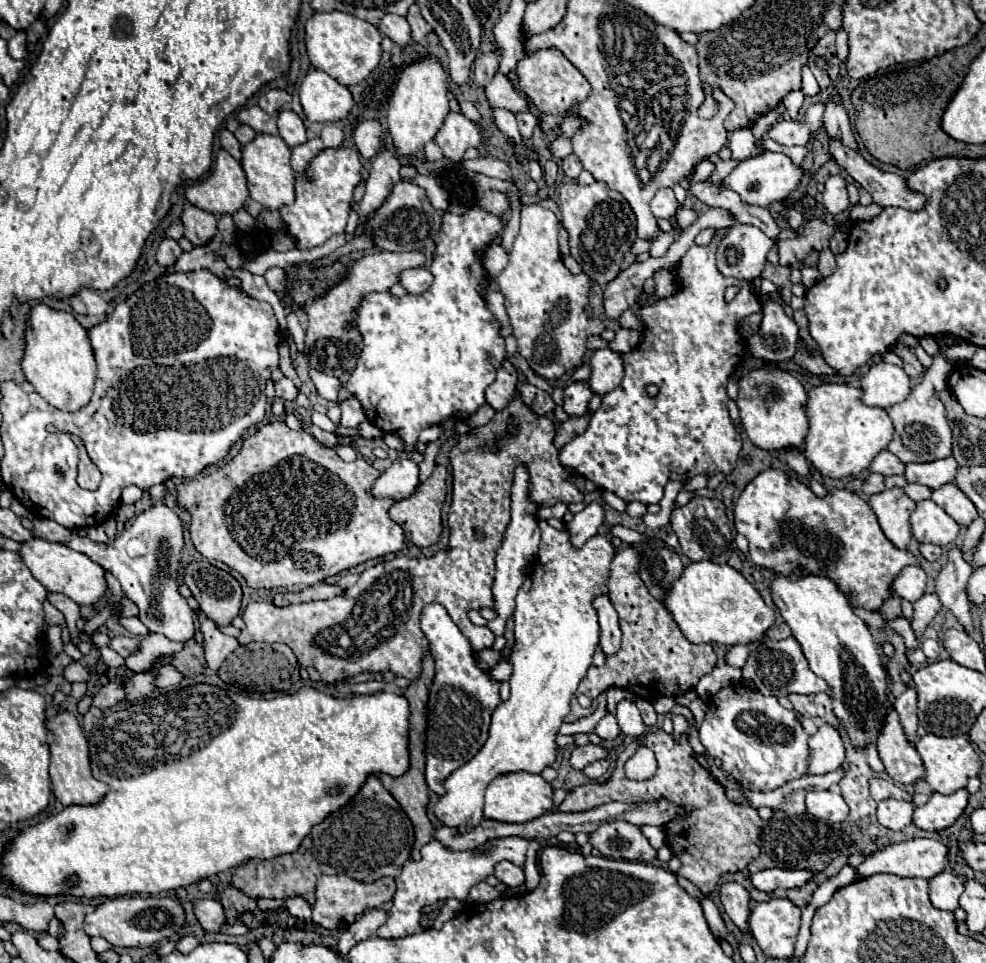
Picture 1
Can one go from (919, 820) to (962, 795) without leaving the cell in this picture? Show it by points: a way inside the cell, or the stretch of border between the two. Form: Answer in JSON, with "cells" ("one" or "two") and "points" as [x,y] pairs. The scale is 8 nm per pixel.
{"cells":"one","points":[[934,815]]}

